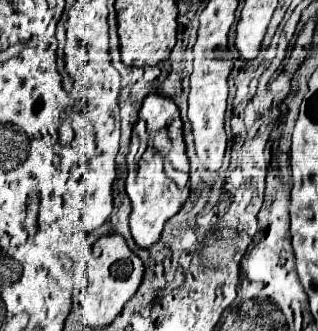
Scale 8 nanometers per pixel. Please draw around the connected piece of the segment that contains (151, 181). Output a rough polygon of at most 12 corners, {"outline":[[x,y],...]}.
{"outline":[[141,161],[127,169],[131,237],[139,249],[159,241],[163,225],[189,195]]}

